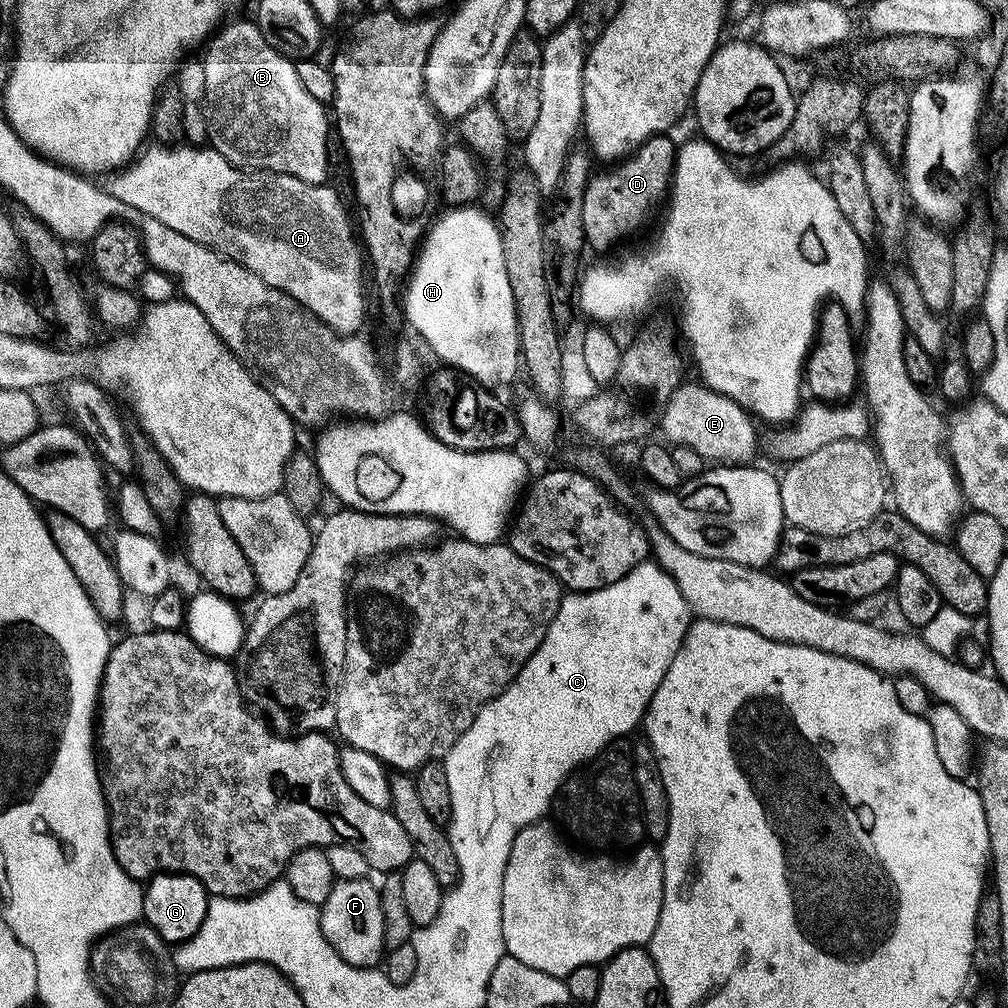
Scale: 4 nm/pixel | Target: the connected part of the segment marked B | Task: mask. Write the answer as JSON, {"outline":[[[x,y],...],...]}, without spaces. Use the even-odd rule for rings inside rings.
{"outline":[[[248,19],[227,24],[207,41],[202,52],[206,70],[204,117],[208,144],[236,167],[282,173],[311,184],[325,183],[329,179],[328,132],[330,136],[330,116],[325,105],[303,88],[295,63],[266,42],[255,22]]]}

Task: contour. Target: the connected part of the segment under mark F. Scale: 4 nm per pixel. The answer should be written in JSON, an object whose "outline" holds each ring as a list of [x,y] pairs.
{"outline":[[[368,878],[363,880],[337,880],[334,890],[330,890],[330,898],[326,898],[326,902],[319,905],[320,925],[326,942],[330,942],[330,946],[334,946],[334,950],[347,964],[359,968],[376,968],[386,955],[380,890],[375,883],[371,884],[370,881],[371,879]]]}

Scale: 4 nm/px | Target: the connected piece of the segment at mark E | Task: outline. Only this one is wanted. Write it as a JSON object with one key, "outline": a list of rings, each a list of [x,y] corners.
{"outline":[[[684,382],[667,396],[662,406],[664,406],[664,413],[658,416],[658,428],[659,431],[664,431],[665,438],[663,439],[669,445],[694,450],[706,462],[711,462],[716,466],[751,465],[753,463],[752,455],[756,452],[756,424],[748,417],[749,409],[745,405],[734,402],[717,392],[711,392],[709,388],[699,383]]]}

